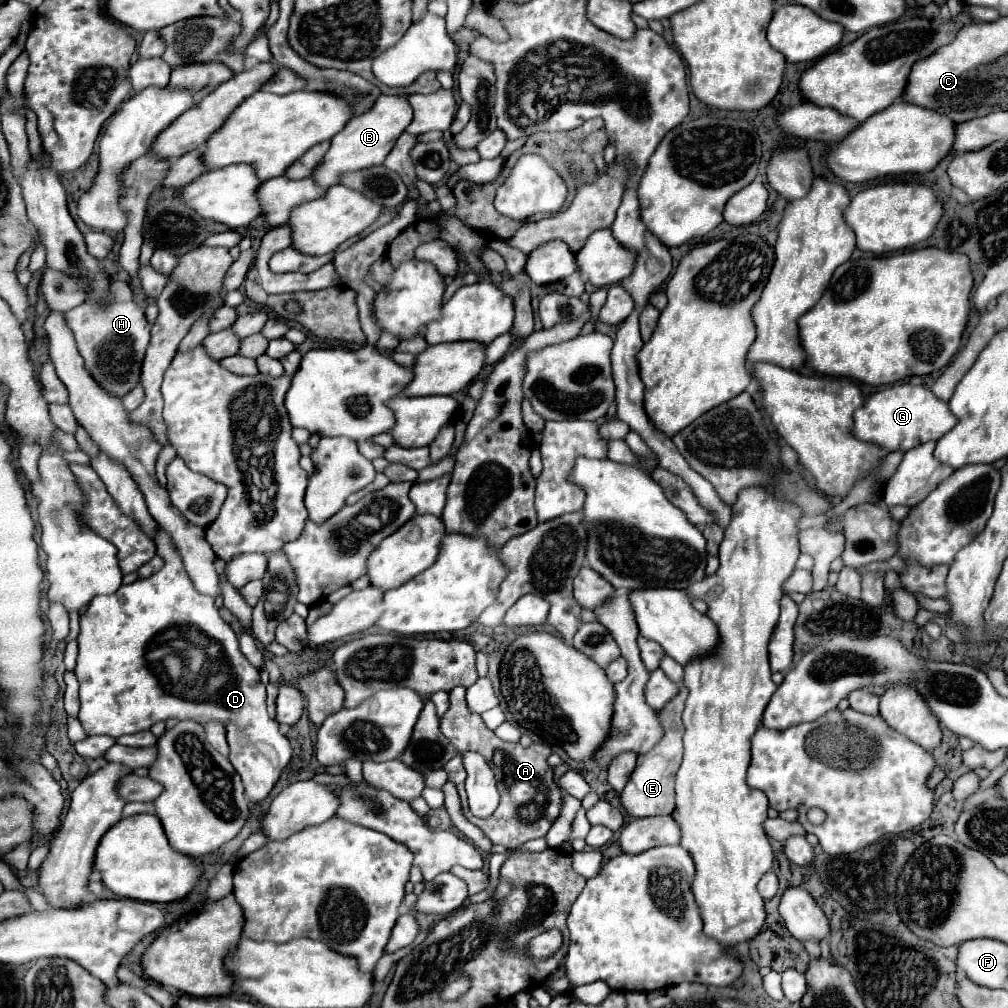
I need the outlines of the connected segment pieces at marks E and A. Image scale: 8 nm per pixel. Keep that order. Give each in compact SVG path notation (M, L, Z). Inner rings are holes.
M680 684L680 692L658 712L658 720L664 728L664 736L650 752L646 752L644 756L638 756L636 770L634 770L632 778L628 780L624 792L620 794L622 806L634 818L670 814L674 808L674 776L676 776L680 760L682 760L682 736L684 736L684 726L682 726L680 716L684 710L686 696L688 696L688 690L684 684Z
M456 686L450 692L450 706L448 706L446 714L440 718L440 732L456 746L456 750L460 750L460 752L472 750L472 752L482 754L486 758L490 770L496 774L498 788L500 788L500 804L494 810L494 816L488 816L488 818L472 816L472 812L468 810L468 802L466 802L466 790L464 790L466 770L464 770L462 758L460 756L452 758L444 766L444 770L450 778L450 782L454 782L458 788L464 816L472 824L476 824L492 840L492 844L502 844L506 848L516 848L528 840L548 834L552 822L558 818L560 808L562 808L562 794L554 782L554 776L546 776L546 774L550 774L550 766L546 762L548 756L552 754L550 746L534 742L528 748L524 748L524 746L520 746L520 742L514 744L514 742L500 740L492 730L486 728L486 724L482 722L482 718L478 714L468 712L464 692L466 692L464 686Z

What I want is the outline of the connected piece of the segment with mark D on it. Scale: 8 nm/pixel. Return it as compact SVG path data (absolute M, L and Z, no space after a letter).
M160 526L156 528L156 554L164 560L164 566L154 572L150 578L144 580L136 580L132 584L122 584L114 594L110 596L96 596L92 598L92 602L88 604L88 608L82 612L80 616L80 636L78 636L78 664L76 664L76 676L80 682L80 712L78 712L78 720L82 722L82 714L84 714L84 730L88 736L92 734L108 734L112 738L118 738L122 734L136 734L136 732L144 732L150 730L152 724L160 722L160 720L168 720L168 718L176 718L176 720L196 720L196 722L210 722L210 720L218 720L224 724L226 732L228 732L228 744L230 744L230 762L236 768L236 772L242 778L242 784L246 788L246 796L250 798L250 802L260 802L264 800L270 790L274 788L274 784L280 778L280 772L286 768L286 764L292 758L292 748L290 742L286 740L286 736L280 732L278 722L270 718L268 710L266 710L266 688L260 682L260 672L250 666L250 662L246 660L246 656L240 652L238 646L238 636L232 630L232 626L228 622L224 622L224 618L220 616L220 610L214 606L214 600L210 596L204 596L200 592L196 592L190 576L184 570L182 558L170 538L168 532L164 532Z

